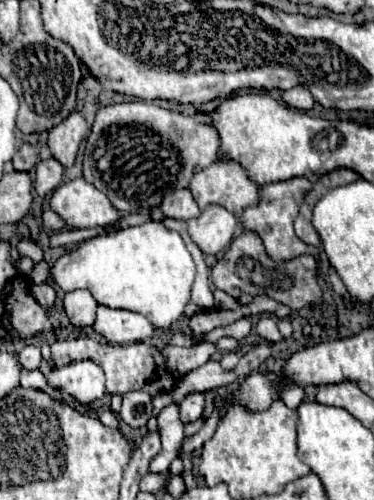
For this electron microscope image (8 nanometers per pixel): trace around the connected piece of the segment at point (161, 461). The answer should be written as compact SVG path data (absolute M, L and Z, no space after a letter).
M172 402L158 414L162 450L150 460L148 472L166 472L170 462L178 456L182 446L182 422L178 416L178 404Z

